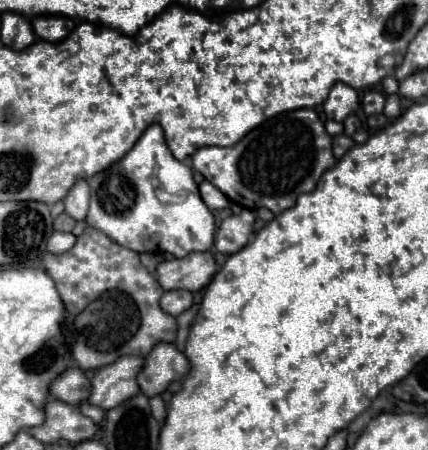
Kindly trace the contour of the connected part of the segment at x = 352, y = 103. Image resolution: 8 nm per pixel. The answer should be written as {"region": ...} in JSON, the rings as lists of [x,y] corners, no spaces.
{"region":[[[336,83],[328,95],[328,99],[324,101],[324,113],[328,119],[334,119],[338,123],[342,123],[350,113],[354,113],[358,107],[358,93],[344,85],[344,83]]]}

